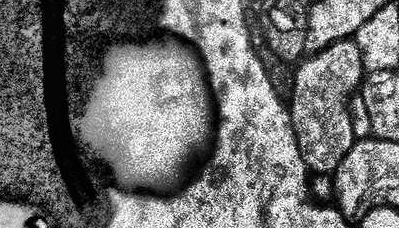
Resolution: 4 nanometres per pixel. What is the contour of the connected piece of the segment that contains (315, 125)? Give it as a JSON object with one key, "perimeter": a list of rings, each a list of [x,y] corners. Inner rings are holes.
{"perimeter":[[[344,39],[323,49],[314,51],[308,57],[301,59],[291,85],[291,101],[287,110],[292,121],[292,131],[295,133],[296,144],[299,145],[300,156],[312,174],[334,174],[338,165],[345,159],[357,140],[353,135],[353,127],[349,115],[350,98],[360,88],[367,72],[363,65],[363,57],[359,55],[359,45],[353,39]]]}

